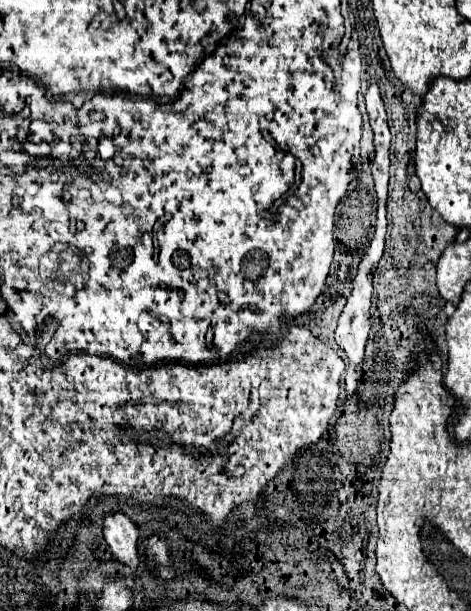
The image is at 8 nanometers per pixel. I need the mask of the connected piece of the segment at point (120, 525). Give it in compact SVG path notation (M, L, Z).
M106 514L104 538L114 558L128 568L138 568L138 528L124 514Z

